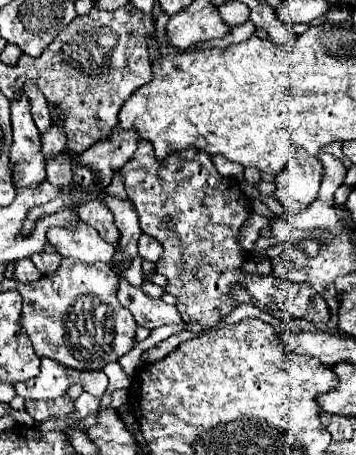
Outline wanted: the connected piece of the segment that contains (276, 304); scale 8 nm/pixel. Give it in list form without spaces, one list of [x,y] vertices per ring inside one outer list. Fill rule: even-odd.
[[[140,139],[132,159],[122,167],[124,187],[138,213],[142,231],[156,237],[164,249],[156,271],[166,277],[166,293],[176,297],[176,307],[186,323],[200,323],[204,329],[216,327],[234,307],[232,285],[244,287],[254,301],[272,311],[284,311],[312,323],[326,323],[330,311],[326,301],[306,283],[282,281],[274,275],[250,275],[242,271],[248,253],[238,245],[240,227],[252,213],[252,205],[240,185],[216,171],[210,155],[188,147],[170,151],[166,159],[156,159],[150,141]]]

